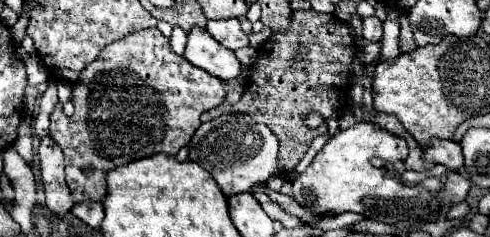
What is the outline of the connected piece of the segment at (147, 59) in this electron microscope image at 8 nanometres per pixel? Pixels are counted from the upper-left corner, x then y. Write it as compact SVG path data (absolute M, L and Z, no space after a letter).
M143 28L131 36L125 36L123 40L117 40L115 44L109 44L99 54L99 60L87 64L73 86L71 100L75 106L73 116L65 116L63 104L57 104L51 114L49 134L65 154L67 184L71 188L73 200L101 202L107 194L105 176L109 170L129 164L131 160L153 156L157 152L175 156L183 146L189 144L191 136L201 126L201 114L223 104L225 90L221 80L215 80L215 76L209 72L195 68L183 56L175 56L167 44L167 38L157 28Z

